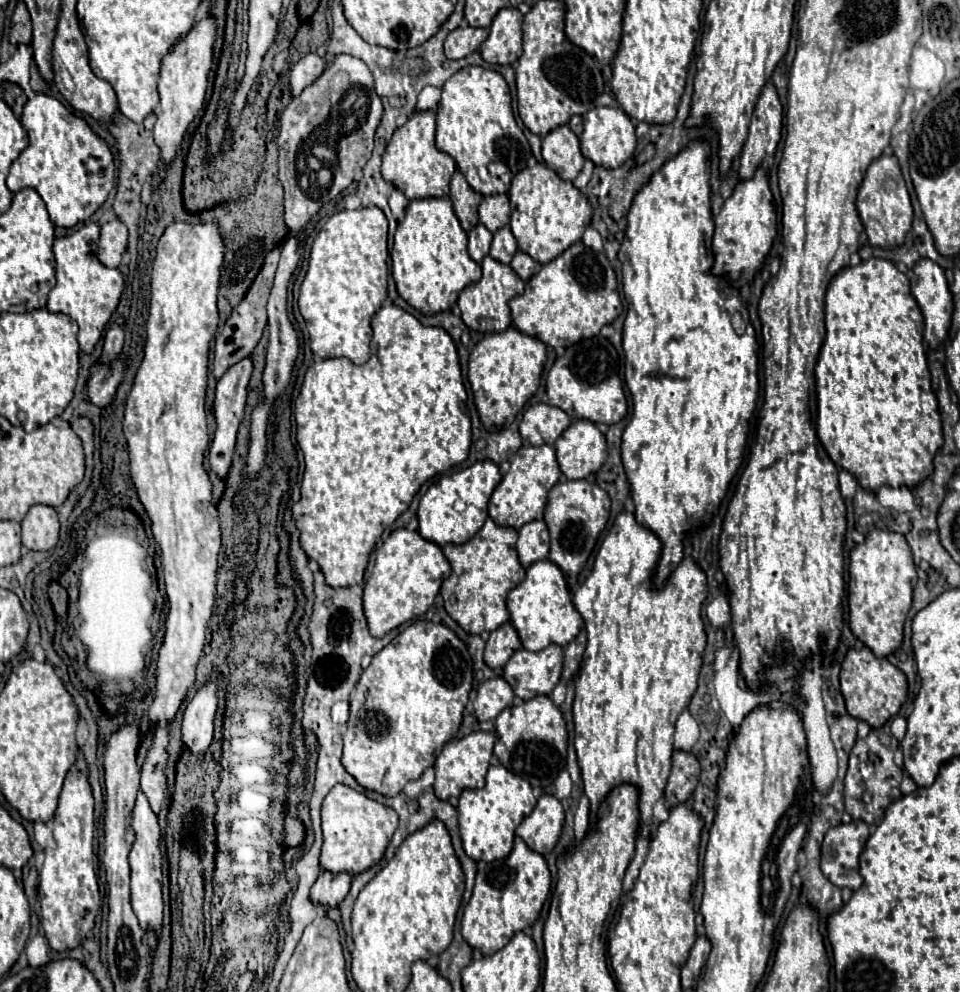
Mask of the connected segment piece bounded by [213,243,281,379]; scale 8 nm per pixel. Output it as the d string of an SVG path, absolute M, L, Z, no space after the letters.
M275 243L267 253L265 253L265 259L263 259L263 265L261 265L261 271L257 273L255 281L251 283L249 291L245 293L245 297L239 301L239 305L233 309L233 313L229 315L229 319L225 321L225 327L223 331L217 335L217 341L215 341L215 361L213 361L213 373L215 377L219 379L225 369L229 369L231 365L235 365L241 357L247 357L255 345L259 343L261 335L263 335L263 329L267 325L267 297L269 297L269 291L273 287L273 275L275 275L275 269L277 269L277 261L279 261L279 253L281 253L281 243Z

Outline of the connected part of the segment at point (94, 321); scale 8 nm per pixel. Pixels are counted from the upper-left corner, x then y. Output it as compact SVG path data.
M87 223L73 235L57 239L53 245L55 261L57 261L57 285L49 291L47 309L51 313L65 313L79 325L79 345L81 353L93 353L95 345L103 337L103 329L109 323L111 315L117 309L121 291L123 291L123 275L119 269L109 269L101 265L97 259L97 243L99 243L99 223Z

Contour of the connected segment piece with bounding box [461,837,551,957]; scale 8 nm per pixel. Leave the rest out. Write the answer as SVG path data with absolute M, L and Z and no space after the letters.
M515 837L515 847L507 859L493 861L477 871L473 897L463 913L463 939L471 949L477 949L485 957L497 953L497 949L503 949L515 933L525 931L537 921L549 891L551 875L543 855L533 853L521 837Z

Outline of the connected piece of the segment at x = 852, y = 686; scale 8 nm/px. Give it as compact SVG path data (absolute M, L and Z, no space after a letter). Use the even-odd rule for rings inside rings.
M851 649L841 663L841 693L851 717L869 723L871 729L881 729L905 703L907 679L901 669L893 667L887 659L877 659L871 649Z

